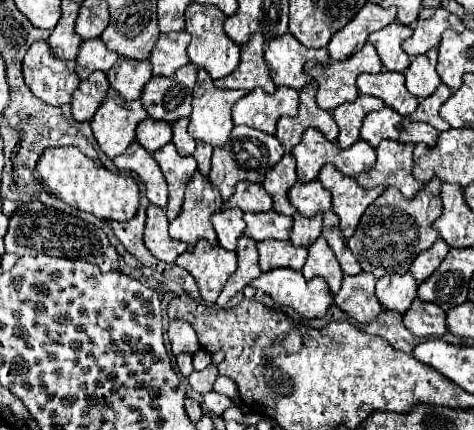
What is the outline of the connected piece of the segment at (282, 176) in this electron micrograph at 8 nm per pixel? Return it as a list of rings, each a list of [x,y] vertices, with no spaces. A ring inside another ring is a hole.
[[[289,154],[283,156],[283,160],[279,164],[275,164],[275,168],[269,170],[269,174],[263,180],[265,190],[271,194],[273,198],[273,210],[285,216],[293,216],[297,210],[293,208],[293,204],[289,202],[287,194],[289,188],[297,182],[297,174],[295,174],[295,160],[291,160]]]

